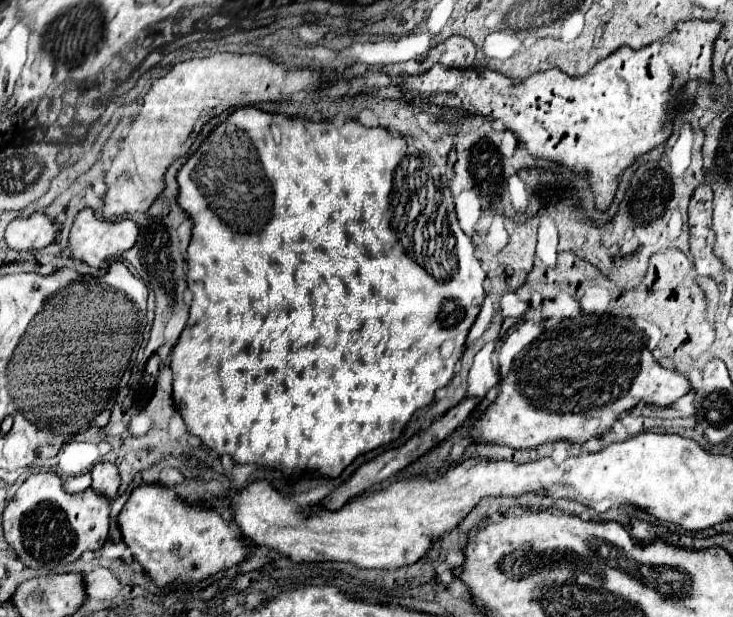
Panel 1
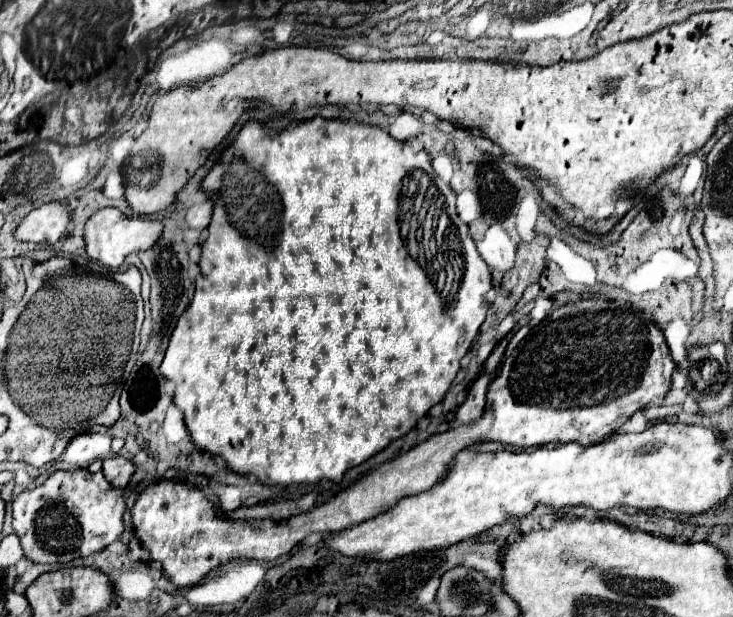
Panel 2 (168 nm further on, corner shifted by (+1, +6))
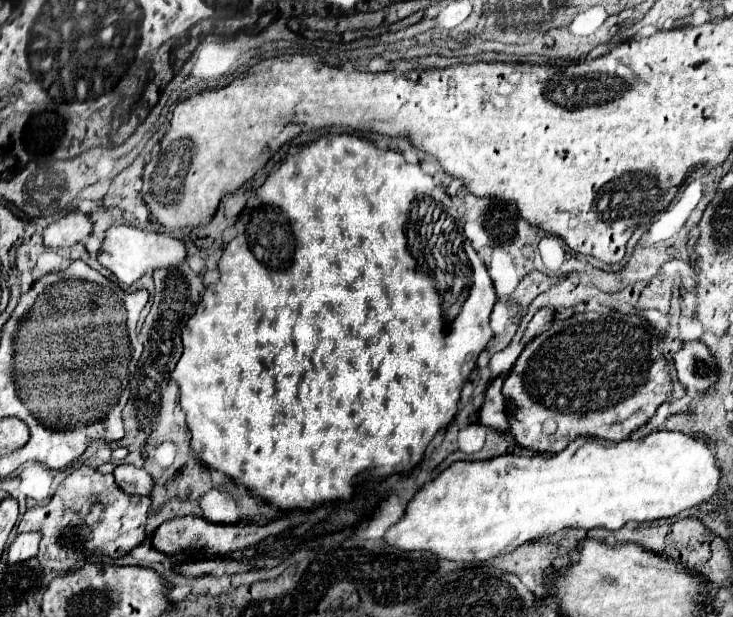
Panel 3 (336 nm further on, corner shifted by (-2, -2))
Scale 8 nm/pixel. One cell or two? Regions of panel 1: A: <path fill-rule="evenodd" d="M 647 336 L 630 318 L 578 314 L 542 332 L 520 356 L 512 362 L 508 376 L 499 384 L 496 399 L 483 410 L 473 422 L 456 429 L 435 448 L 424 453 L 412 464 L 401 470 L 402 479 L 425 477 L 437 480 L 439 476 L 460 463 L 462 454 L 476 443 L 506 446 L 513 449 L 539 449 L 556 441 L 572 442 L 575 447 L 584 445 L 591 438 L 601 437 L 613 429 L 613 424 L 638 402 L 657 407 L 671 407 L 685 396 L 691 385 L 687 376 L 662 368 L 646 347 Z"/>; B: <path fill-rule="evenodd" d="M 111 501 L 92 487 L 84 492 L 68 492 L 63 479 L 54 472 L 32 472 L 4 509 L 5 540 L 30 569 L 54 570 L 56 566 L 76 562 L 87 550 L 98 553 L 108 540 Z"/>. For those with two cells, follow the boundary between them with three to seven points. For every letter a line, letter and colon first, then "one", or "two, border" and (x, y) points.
A: one
B: one

